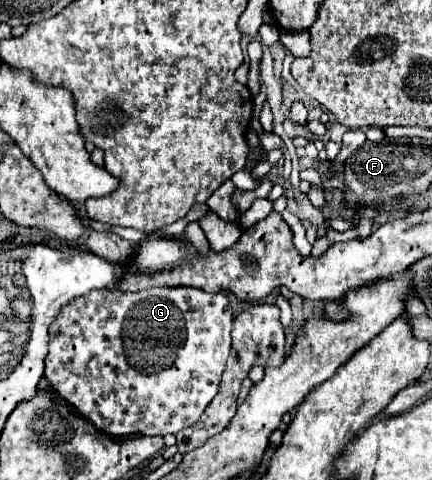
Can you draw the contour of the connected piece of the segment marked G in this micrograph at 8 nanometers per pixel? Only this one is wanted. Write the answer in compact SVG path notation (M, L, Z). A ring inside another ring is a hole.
M160 287L160 289L138 291L138 293L124 293L116 289L92 289L88 295L76 297L68 305L64 305L64 309L60 311L60 317L56 317L56 321L52 323L44 377L48 379L50 387L66 403L74 405L90 423L96 425L96 429L100 429L106 435L112 435L112 437L126 437L134 433L136 435L166 435L166 433L176 435L178 431L194 425L204 413L206 405L216 397L226 359L230 355L230 331L232 331L232 309L230 309L230 299L226 293L206 293L206 291L190 289L190 287L176 287L176 289Z

